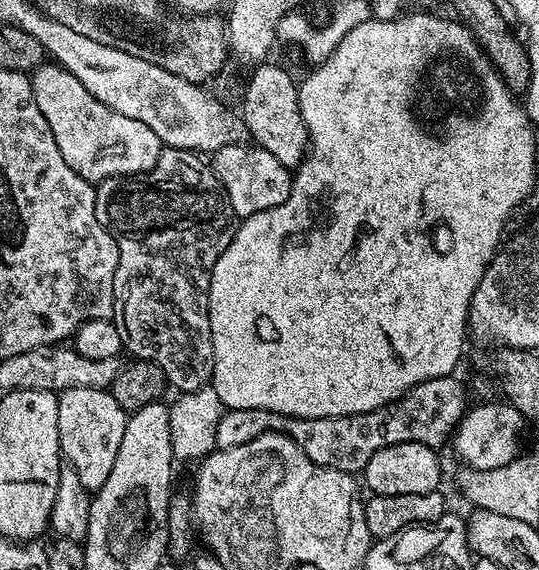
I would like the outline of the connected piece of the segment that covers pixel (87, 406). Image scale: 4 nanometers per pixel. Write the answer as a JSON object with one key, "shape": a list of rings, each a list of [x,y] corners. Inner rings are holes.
{"shape":[[[67,388],[57,394],[59,408],[59,444],[61,445],[62,459],[75,468],[76,475],[83,483],[83,488],[96,492],[103,488],[107,476],[111,476],[111,468],[115,468],[115,455],[119,452],[119,443],[123,441],[123,428],[127,411],[115,400],[115,396],[108,389],[95,388]]]}

